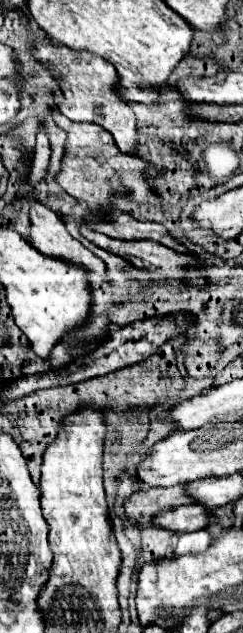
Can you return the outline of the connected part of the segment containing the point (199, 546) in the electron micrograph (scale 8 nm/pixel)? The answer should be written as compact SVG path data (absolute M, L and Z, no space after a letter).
M207 529L195 531L195 533L181 533L179 535L179 543L175 547L175 555L179 553L203 553L207 549L207 545L211 545L209 533Z

